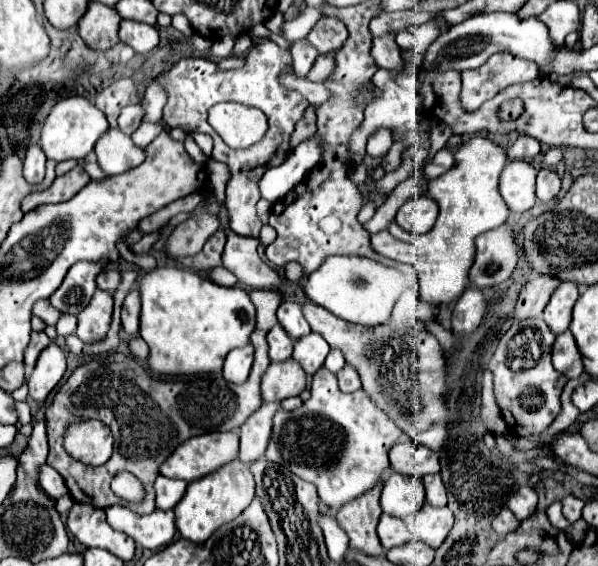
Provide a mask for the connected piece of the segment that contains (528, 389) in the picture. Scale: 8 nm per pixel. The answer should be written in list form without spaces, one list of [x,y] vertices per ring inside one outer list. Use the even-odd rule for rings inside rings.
[[[525,319],[513,323],[497,343],[497,349],[489,361],[489,369],[495,375],[495,401],[511,435],[515,433],[519,437],[527,437],[541,433],[561,411],[561,391],[569,379],[555,371],[551,363],[553,341],[555,335],[549,331],[543,319]]]

